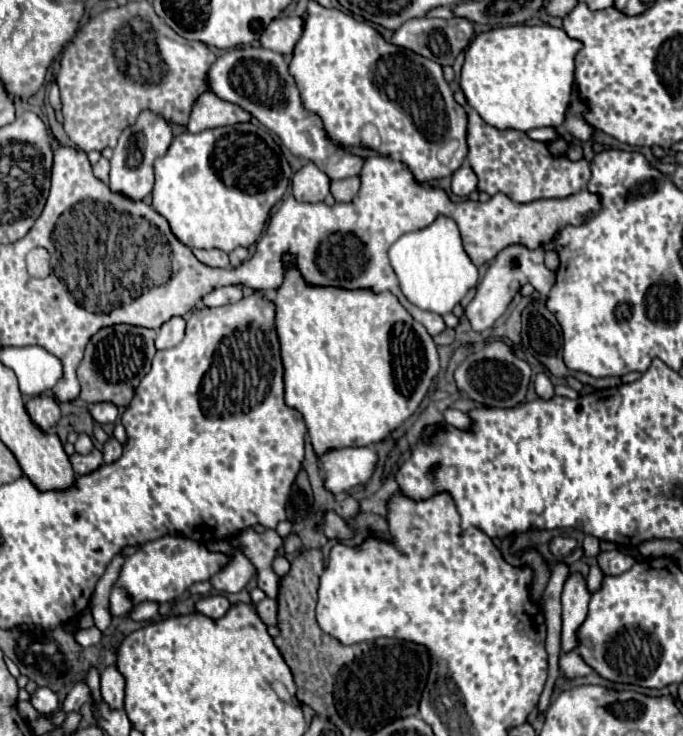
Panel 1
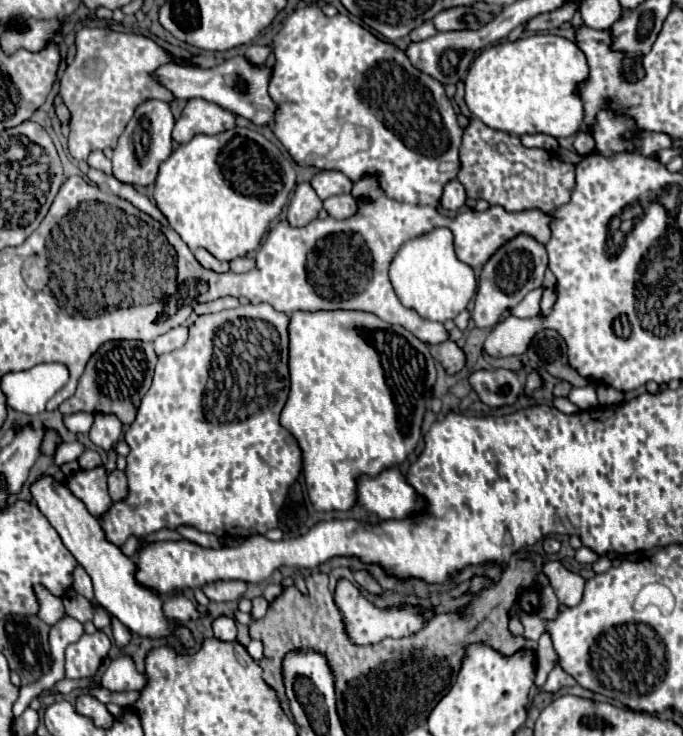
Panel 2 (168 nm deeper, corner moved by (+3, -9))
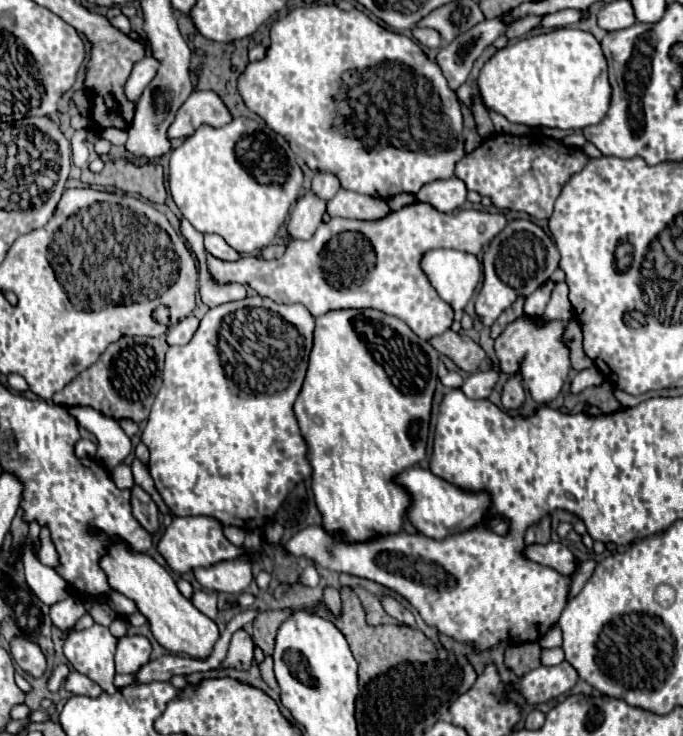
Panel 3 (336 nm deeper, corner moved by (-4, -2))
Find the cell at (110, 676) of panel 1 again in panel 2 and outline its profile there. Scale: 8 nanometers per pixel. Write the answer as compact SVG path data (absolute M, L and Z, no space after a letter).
M120 653L110 659L110 665L106 667L100 681L102 687L110 691L130 691L130 689L140 691L148 683L148 679L142 673L138 673L132 657L126 653Z

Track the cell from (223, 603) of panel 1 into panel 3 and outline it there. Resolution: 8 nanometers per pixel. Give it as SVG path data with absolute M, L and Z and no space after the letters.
M241 628L233 634L231 644L229 644L229 652L227 652L227 660L221 662L221 668L225 666L235 666L235 668L249 668L251 660L253 660L253 640L251 636Z

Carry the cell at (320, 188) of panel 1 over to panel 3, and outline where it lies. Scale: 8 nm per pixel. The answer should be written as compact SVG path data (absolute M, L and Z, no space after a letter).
M311 190L307 194L303 194L293 212L291 212L291 218L287 222L287 232L293 236L293 238L311 238L311 234L317 230L321 218L325 214L325 200L321 200L319 196L315 196Z

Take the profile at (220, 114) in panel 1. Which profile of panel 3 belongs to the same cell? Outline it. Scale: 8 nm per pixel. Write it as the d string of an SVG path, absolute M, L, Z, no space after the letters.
M195 90L187 98L187 102L179 108L175 122L171 124L167 134L169 134L169 138L187 138L201 124L219 128L231 120L233 120L233 116L231 116L229 108L225 106L225 102L219 98L219 94Z

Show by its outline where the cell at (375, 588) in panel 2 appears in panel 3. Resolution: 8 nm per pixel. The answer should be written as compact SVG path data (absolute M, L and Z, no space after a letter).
M379 596L379 602L381 602L381 606L385 608L385 612L389 614L389 616L393 616L393 618L397 618L399 622L403 622L403 624L407 624L407 626L415 626L415 618L413 618L413 614L401 604L401 602L397 602L393 596Z

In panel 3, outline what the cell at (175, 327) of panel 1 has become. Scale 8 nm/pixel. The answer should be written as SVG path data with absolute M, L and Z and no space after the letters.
M195 316L183 318L179 324L171 326L171 330L167 330L167 344L169 346L173 346L173 344L187 344L193 338L197 326L199 326L199 320Z

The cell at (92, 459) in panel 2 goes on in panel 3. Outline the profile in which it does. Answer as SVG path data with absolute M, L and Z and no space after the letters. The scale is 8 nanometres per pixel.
M71 406L69 414L79 422L81 428L97 436L97 458L107 470L113 470L133 450L131 440L119 428L117 420L107 418L105 414L89 406Z

